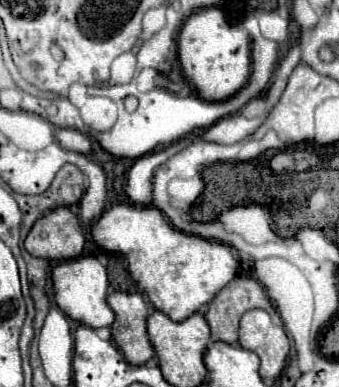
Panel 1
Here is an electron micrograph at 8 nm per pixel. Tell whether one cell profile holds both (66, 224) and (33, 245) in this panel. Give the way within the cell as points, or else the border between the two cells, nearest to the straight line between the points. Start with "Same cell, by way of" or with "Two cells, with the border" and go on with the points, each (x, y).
Same cell, by way of (53, 245)

